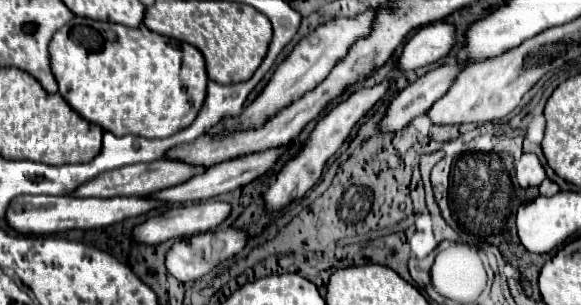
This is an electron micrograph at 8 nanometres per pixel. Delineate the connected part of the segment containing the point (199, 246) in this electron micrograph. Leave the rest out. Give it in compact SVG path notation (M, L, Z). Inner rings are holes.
M226 228L226 230L210 230L210 232L202 232L202 234L176 240L166 254L166 268L180 282L194 282L202 278L204 274L208 274L210 270L214 270L220 262L236 256L246 246L246 238L248 234L244 230Z

